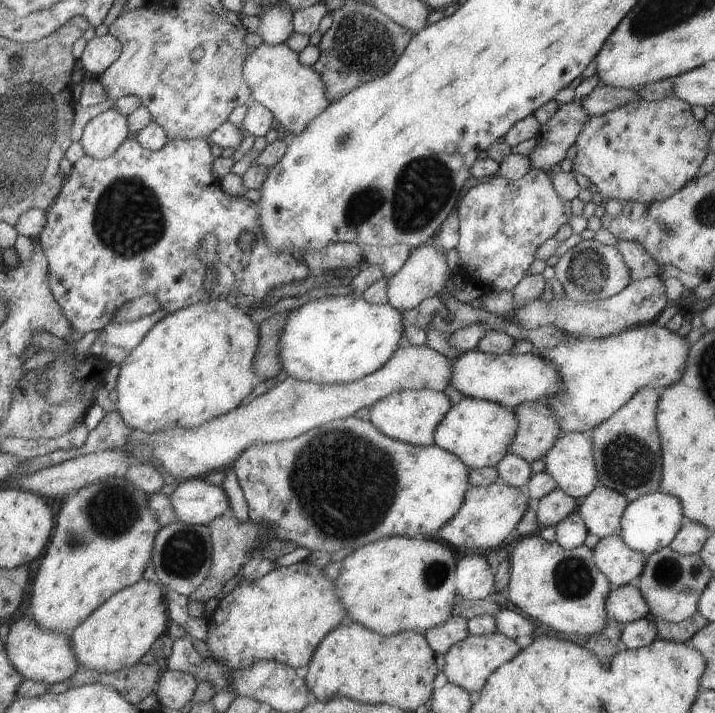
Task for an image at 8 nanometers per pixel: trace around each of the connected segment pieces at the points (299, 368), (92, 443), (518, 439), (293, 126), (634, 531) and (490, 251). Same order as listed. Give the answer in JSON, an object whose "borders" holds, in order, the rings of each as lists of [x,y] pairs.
{"borders":[[[[360,295],[314,299],[287,312],[277,347],[287,374],[299,381],[349,383],[382,368],[405,330],[402,312],[389,302],[375,305]]],[[[115,410],[108,412],[100,424],[89,432],[87,442],[77,454],[89,454],[109,449],[126,447],[131,438],[131,429],[124,423],[120,414]]],[[[534,401],[520,404],[519,407],[514,408],[514,412],[518,421],[518,428],[507,452],[521,456],[529,463],[542,459],[549,448],[563,434],[554,411],[548,404],[542,401]]],[[[263,42],[260,46],[253,48],[243,62],[243,75],[253,99],[268,108],[275,117],[276,125],[293,136],[304,132],[304,129],[307,130],[308,123],[331,104],[324,81],[317,74],[316,69],[313,66],[301,64],[298,57],[299,54],[294,52],[286,43],[269,45]]],[[[658,490],[628,503],[621,518],[621,533],[619,535],[632,550],[643,552],[649,556],[668,546],[685,520],[680,500]]],[[[528,169],[519,179],[510,180],[494,175],[490,180],[474,186],[464,194],[456,206],[459,214],[459,241],[455,246],[459,254],[460,267],[467,270],[470,280],[484,285],[485,292],[512,291],[528,274],[536,260],[538,248],[553,237],[560,226],[568,223],[572,216],[570,201],[564,200],[554,188],[553,178],[542,169]]]]}

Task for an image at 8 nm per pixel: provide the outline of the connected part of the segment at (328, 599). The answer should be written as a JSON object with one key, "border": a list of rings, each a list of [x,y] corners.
{"border":[[[306,562],[277,566],[259,579],[238,577],[230,584],[212,614],[205,641],[212,658],[228,665],[232,671],[252,666],[256,660],[276,661],[297,669],[309,664],[320,641],[344,620],[346,614],[335,584],[326,577],[323,568]]]}

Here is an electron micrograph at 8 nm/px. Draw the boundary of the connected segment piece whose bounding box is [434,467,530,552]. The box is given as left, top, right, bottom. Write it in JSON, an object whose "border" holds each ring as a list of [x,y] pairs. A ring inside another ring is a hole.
{"border":[[[495,467],[469,469],[469,481],[471,487],[465,492],[459,511],[436,532],[434,538],[448,542],[450,546],[468,548],[475,552],[503,550],[508,534],[516,528],[526,512],[530,497],[525,490],[500,481]]]}

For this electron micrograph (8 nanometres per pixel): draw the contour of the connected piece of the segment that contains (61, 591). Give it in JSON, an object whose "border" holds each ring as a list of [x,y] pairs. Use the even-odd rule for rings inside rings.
{"border":[[[104,477],[69,494],[54,527],[52,542],[40,562],[32,586],[28,616],[43,629],[69,634],[105,600],[142,580],[152,558],[153,542],[160,526],[147,503],[148,495],[124,477]]]}

